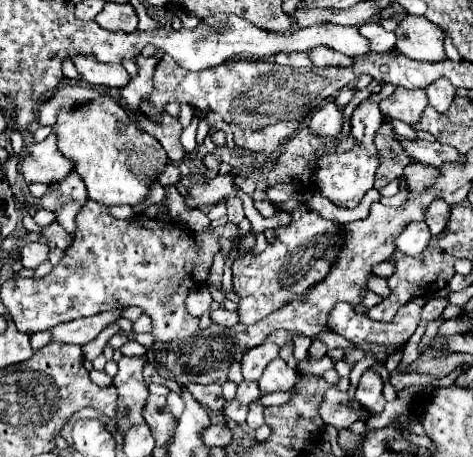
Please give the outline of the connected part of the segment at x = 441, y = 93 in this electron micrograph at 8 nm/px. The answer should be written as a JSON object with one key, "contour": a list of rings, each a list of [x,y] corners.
{"contour":[[[440,79],[440,81],[434,81],[432,85],[428,85],[426,87],[426,95],[428,95],[428,101],[430,101],[430,105],[436,109],[436,111],[440,111],[440,113],[444,113],[446,109],[448,109],[448,105],[450,105],[450,101],[452,101],[452,97],[454,97],[454,85],[448,81],[448,79]]]}

